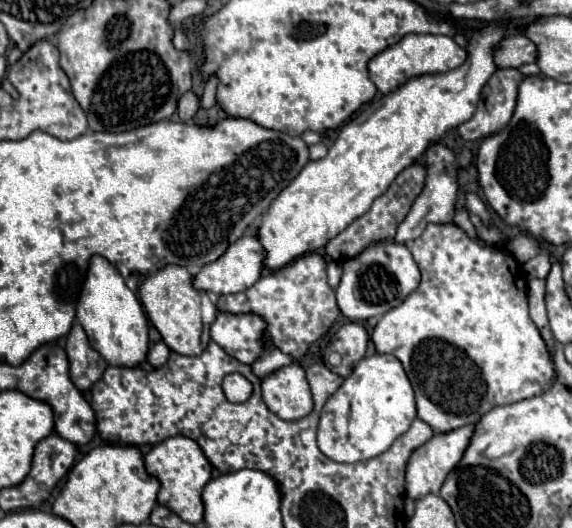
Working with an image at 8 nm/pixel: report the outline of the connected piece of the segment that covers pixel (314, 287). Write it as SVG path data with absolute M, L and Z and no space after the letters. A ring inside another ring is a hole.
M304 255L290 263L292 267L284 275L284 267L278 271L268 273L262 277L254 287L246 289L244 293L234 295L220 295L218 309L230 313L258 313L266 319L266 337L270 339L268 345L282 349L296 361L300 361L308 347L320 339L336 321L338 317L338 303L334 299L334 291L328 287L326 281L326 259L322 255Z

